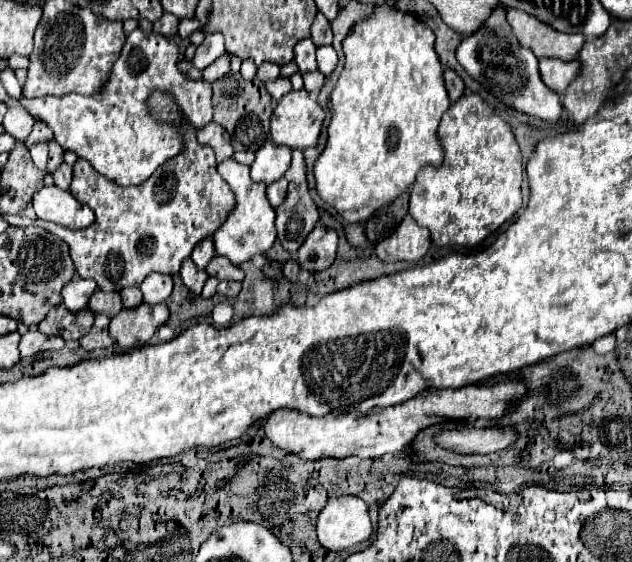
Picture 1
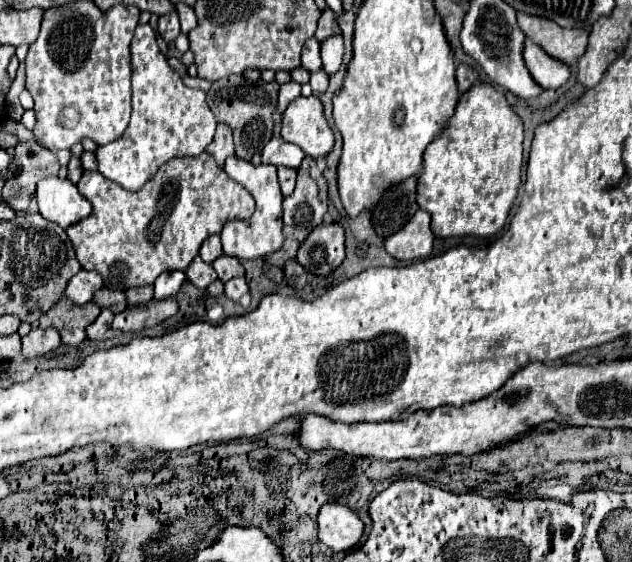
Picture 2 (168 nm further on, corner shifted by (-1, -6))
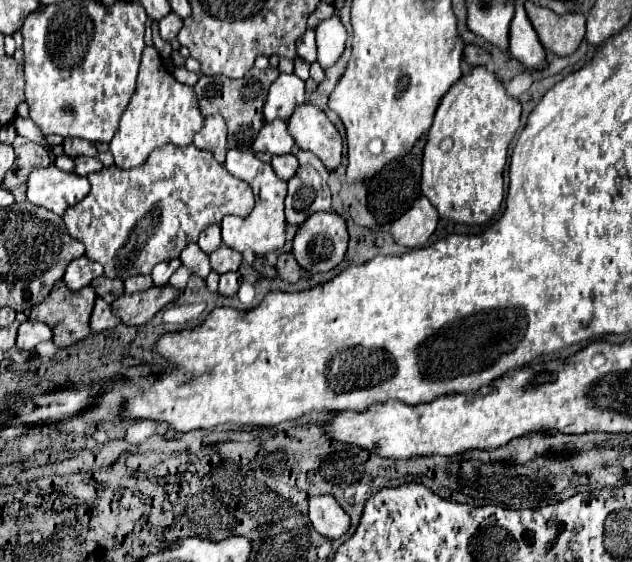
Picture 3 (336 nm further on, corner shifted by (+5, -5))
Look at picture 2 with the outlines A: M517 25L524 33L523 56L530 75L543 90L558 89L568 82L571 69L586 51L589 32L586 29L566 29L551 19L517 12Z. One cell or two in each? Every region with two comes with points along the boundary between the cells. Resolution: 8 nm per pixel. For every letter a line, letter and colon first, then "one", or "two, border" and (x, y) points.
A: two, border (527, 38), (530, 38), (551, 56), (572, 67)

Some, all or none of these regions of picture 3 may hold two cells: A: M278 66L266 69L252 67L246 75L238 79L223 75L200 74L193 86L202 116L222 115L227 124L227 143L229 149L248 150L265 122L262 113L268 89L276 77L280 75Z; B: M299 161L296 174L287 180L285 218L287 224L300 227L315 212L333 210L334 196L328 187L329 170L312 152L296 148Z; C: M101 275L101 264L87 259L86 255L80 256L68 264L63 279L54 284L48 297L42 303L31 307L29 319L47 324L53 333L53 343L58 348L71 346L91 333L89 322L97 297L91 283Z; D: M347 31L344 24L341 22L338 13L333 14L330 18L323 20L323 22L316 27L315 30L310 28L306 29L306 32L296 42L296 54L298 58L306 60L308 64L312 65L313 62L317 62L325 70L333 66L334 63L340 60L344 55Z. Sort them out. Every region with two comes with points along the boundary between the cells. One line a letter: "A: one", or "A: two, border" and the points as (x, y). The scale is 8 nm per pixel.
A: one
B: one
C: two, border (63, 279), (74, 291), (78, 291), (88, 284), (90, 285)
D: two, border (315, 30), (316, 45), (317, 60)

